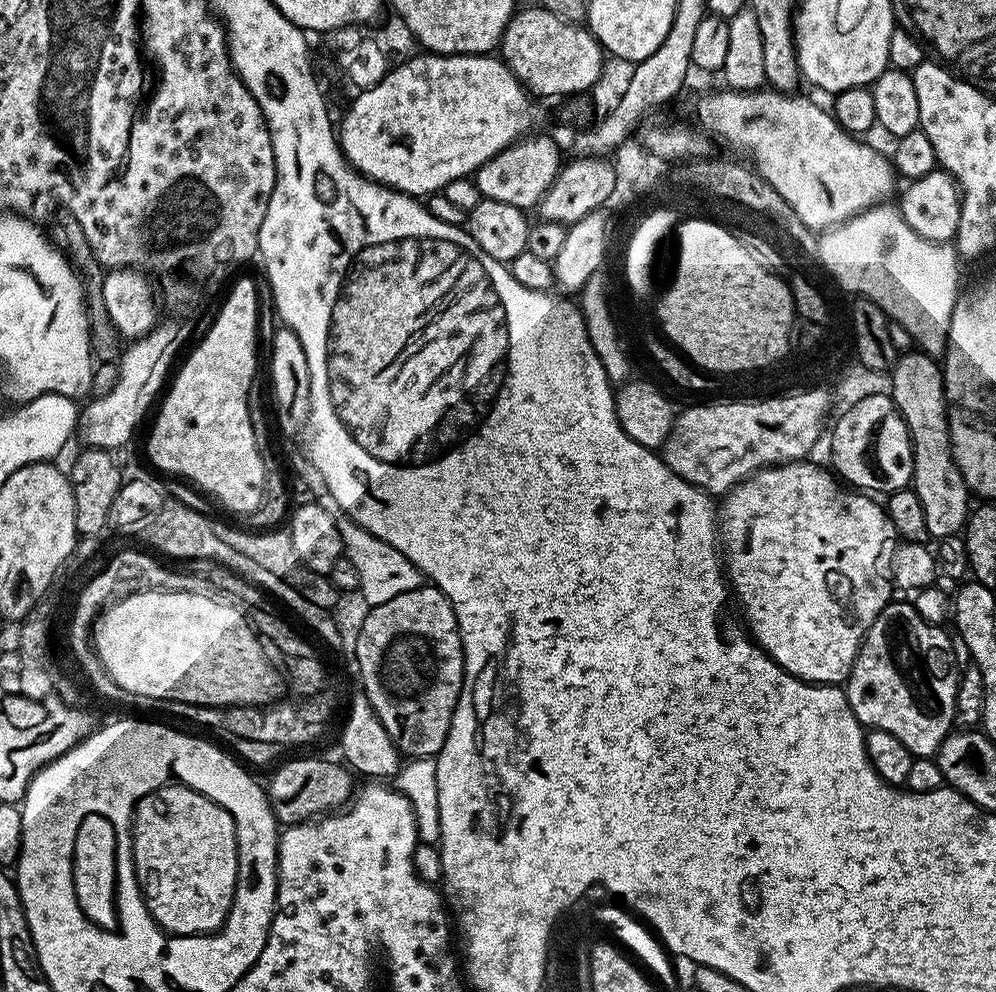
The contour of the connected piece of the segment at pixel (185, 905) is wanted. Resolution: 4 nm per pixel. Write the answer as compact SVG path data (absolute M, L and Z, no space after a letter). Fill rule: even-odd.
M170 782L144 795L132 815L132 857L152 920L169 935L211 935L223 927L237 882L233 816L193 788Z

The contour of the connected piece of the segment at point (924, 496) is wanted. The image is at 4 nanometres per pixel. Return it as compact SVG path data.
M908 350L892 368L890 395L896 408L904 415L911 434L915 454L912 471L912 491L918 494L926 513L929 537L955 536L963 529L969 515L970 489L952 453L952 435L948 433L948 401L944 394L944 373L927 352Z

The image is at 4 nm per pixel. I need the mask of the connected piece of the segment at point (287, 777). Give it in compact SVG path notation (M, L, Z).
M304 756L301 760L285 759L280 769L266 780L268 804L281 825L302 824L313 818L343 809L353 799L353 773L343 763Z

